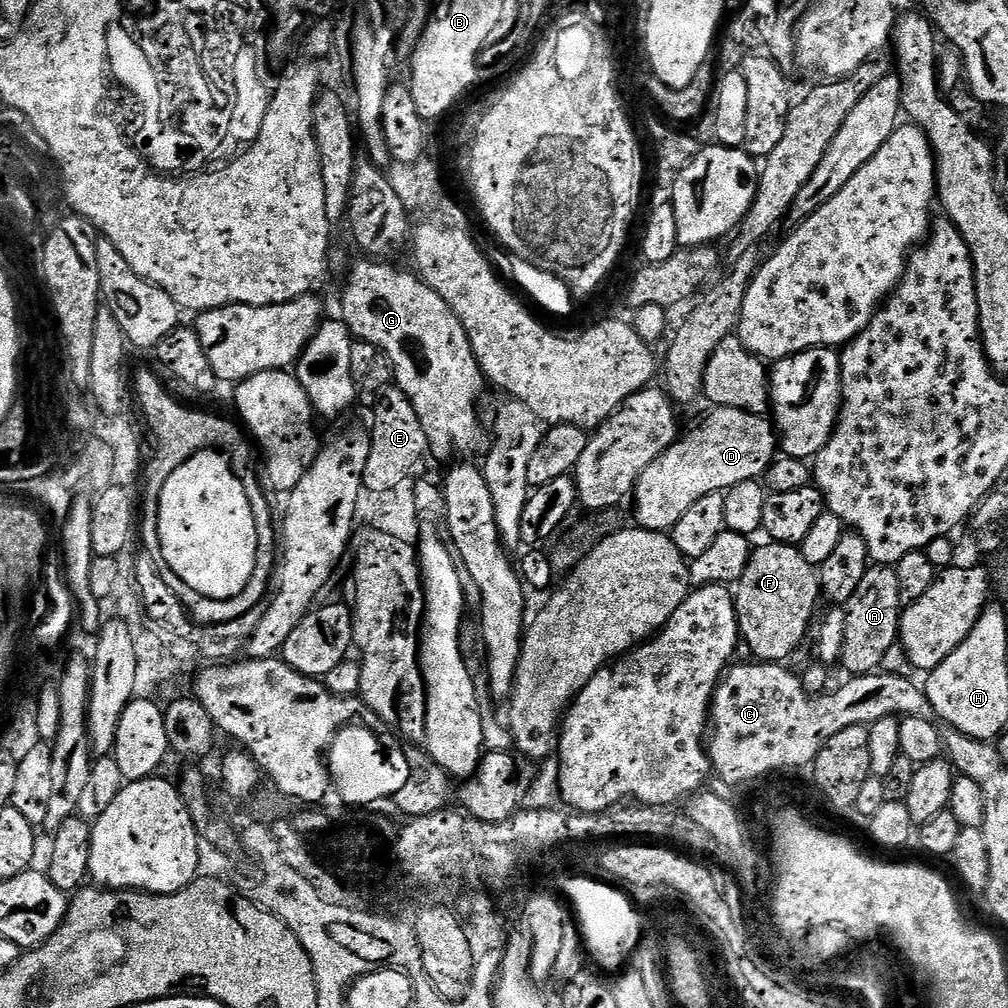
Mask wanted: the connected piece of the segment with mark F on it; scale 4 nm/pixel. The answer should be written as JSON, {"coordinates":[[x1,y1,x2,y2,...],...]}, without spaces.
{"coordinates":[[764,542,764,545,753,547,742,578,734,588,736,616,739,618,741,639,749,646,757,661,763,663,783,663,787,661,803,642,810,626,810,620,816,610,818,598,821,599,819,573,815,565,808,563,799,547,790,544]]}

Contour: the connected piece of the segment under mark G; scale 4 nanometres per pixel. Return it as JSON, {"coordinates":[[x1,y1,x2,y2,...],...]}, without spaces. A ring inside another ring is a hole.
{"coordinates":[[360,258,364,260,358,261,353,267,349,267,347,271,346,284,342,292,342,313,340,313,341,320,347,325,348,331,352,333,356,340,366,341,368,344,373,345,383,355,386,354,390,363,389,367,392,373,393,381,395,385,400,388,409,398,411,405,414,406,414,412,418,416,418,420,422,423,422,428,426,433,428,442,428,449,431,455,435,455,438,458,448,457,452,451,456,452,476,452,480,447,485,447,486,440,484,442,484,432,480,429,480,420,476,417,476,403,480,400,480,395,483,394,484,388,486,389,486,381,484,379,484,373,480,371,480,364,476,361,476,356,472,352,470,346,469,336,466,334,465,327,462,326,461,320,450,305,446,302,440,294,438,294,432,287,425,283,419,275,412,273,411,271,404,272,402,270,396,270,394,267,388,265,388,262,382,260,375,260,372,258]]}

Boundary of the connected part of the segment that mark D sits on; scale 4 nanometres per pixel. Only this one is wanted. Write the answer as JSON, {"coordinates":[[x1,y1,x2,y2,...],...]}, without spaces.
{"coordinates":[[713,407,712,413,689,436,681,435,642,474,636,483,636,520,639,527,668,532,706,494,728,492,747,480,759,481,778,455,773,421,733,408]]}

